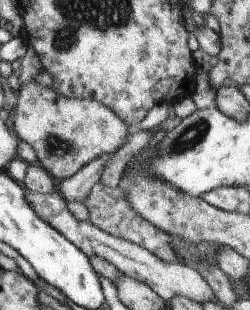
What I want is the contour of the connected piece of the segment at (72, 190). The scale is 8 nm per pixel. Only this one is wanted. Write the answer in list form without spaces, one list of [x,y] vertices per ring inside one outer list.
[[[106,153],[93,158],[71,177],[58,181],[57,191],[64,197],[64,201],[81,201],[90,192],[93,184],[98,182],[104,165],[114,153]]]

